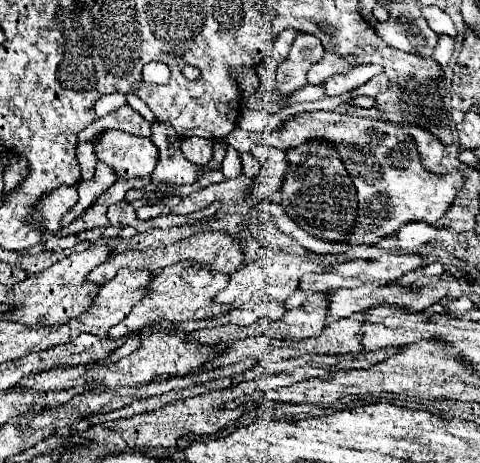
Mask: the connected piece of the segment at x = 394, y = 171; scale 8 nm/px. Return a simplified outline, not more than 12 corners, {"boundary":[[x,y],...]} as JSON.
{"boundary":[[314,111],[226,143],[338,147],[358,191],[356,237],[436,223],[464,187],[430,173],[402,123]]}

